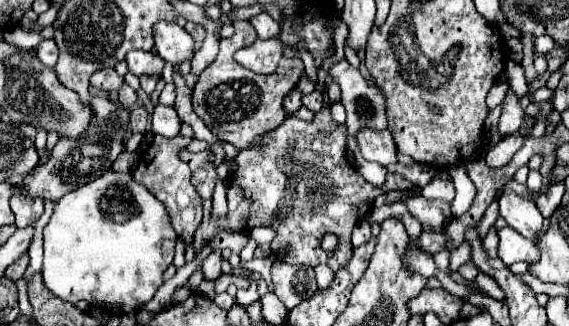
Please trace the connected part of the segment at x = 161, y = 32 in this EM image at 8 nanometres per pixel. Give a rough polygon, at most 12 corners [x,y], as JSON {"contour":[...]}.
{"contour":[[154,23],[154,51],[168,63],[192,59],[194,41],[176,23]]}

